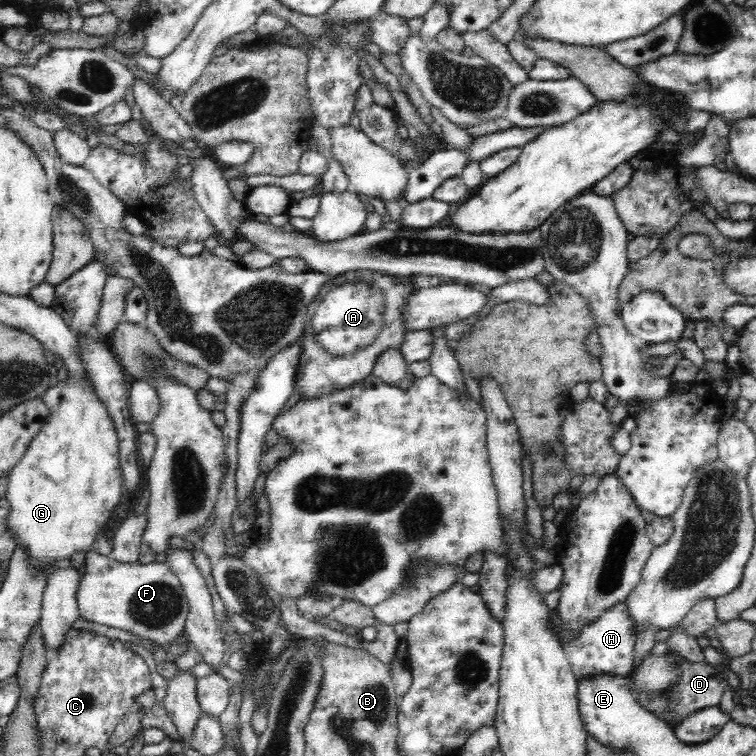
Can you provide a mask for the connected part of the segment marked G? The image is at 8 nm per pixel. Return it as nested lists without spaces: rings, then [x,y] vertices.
[[[69,377],[66,382],[59,382],[57,386],[48,388],[47,391],[43,393],[43,399],[45,404],[48,405],[49,416],[46,419],[44,428],[41,428],[40,432],[37,432],[37,435],[33,437],[32,442],[28,445],[23,457],[9,472],[4,498],[8,501],[9,510],[6,523],[14,530],[16,547],[22,547],[22,551],[28,555],[28,567],[30,567],[32,571],[44,573],[44,577],[48,580],[49,576],[58,567],[66,567],[70,564],[71,557],[74,553],[83,552],[86,556],[88,552],[93,551],[92,547],[96,540],[96,536],[102,532],[103,528],[110,521],[116,510],[116,506],[118,506],[120,502],[120,498],[122,498],[123,474],[122,469],[119,466],[118,435],[116,435],[115,424],[112,423],[107,408],[95,393],[94,386],[91,385],[88,378]]]

